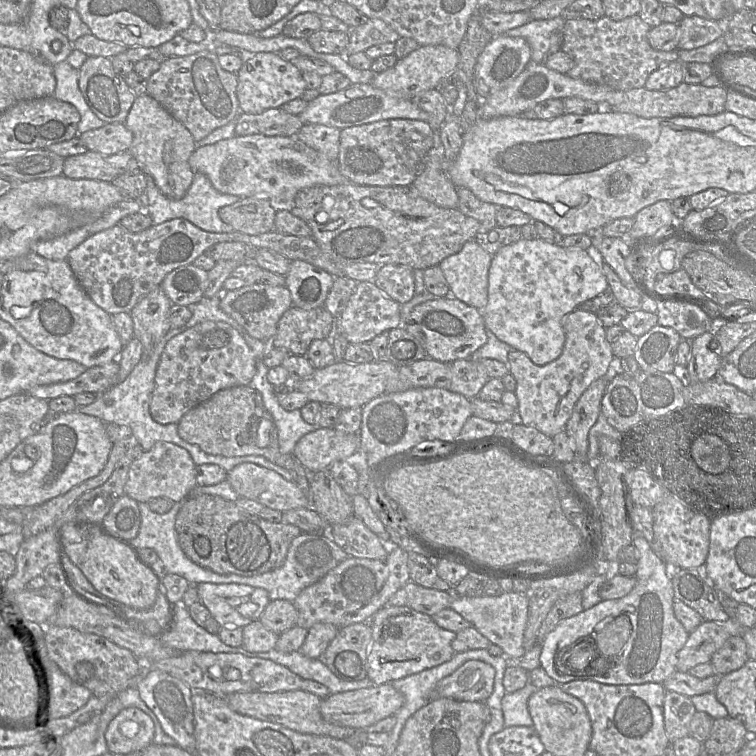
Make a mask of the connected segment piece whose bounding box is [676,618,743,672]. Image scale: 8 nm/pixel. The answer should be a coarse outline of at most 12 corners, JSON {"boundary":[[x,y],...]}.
{"boundary":[[703,621],[678,652],[676,670],[710,662],[743,628]]}

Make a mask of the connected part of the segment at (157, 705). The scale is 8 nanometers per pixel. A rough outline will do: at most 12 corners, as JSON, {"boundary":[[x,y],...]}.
{"boundary":[[150,670],[141,699],[163,731],[194,751],[192,693],[182,680]]}

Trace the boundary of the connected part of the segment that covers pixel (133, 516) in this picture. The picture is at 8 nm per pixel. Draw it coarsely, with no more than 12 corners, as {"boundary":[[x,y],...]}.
{"boundary":[[126,493],[103,519],[104,531],[134,539],[141,525],[138,501]]}

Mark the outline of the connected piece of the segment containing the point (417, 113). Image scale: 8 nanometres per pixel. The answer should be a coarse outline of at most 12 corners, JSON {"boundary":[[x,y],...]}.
{"boundary":[[370,83],[319,94],[302,124],[338,129],[386,119],[429,121],[411,99]]}

